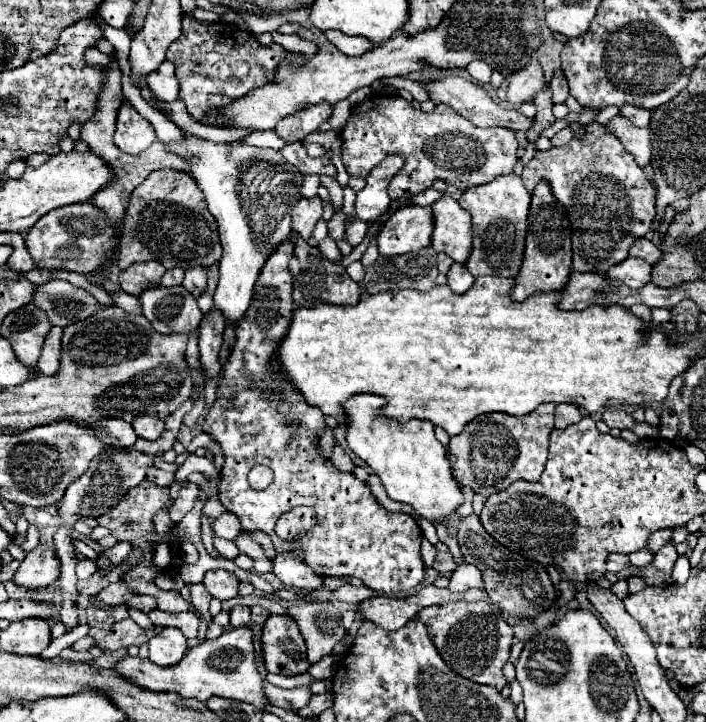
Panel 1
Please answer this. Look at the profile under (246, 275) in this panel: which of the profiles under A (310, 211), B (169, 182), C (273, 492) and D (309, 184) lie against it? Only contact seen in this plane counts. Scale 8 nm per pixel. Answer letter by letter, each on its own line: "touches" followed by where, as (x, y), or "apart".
A: touches (291, 217)
B: touches (208, 211)
C: touches (258, 276)
D: touches (300, 186)

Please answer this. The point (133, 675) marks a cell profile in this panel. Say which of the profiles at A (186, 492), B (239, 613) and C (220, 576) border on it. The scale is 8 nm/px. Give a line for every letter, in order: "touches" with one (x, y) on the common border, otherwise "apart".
A: apart
B: touches (238, 627)
C: apart

